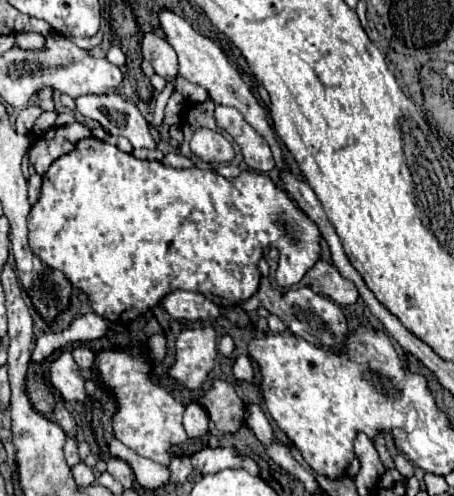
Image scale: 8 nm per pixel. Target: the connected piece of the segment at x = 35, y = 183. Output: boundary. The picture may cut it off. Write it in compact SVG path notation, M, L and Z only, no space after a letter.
M32 174L32 176L28 178L28 202L30 202L30 204L36 204L36 202L38 202L40 184L42 184L42 178L40 178L38 174Z

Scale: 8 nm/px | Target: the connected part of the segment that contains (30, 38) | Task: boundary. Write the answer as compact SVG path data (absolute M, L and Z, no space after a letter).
M20 32L16 36L18 46L24 50L42 50L44 48L44 36L38 36L34 32Z

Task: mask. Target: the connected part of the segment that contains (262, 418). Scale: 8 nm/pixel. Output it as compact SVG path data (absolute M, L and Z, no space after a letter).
M248 404L248 408L246 408L246 424L252 428L252 432L256 434L256 438L262 444L268 446L272 442L278 442L278 438L272 432L270 420L266 418L266 414L262 412L262 408L258 404Z

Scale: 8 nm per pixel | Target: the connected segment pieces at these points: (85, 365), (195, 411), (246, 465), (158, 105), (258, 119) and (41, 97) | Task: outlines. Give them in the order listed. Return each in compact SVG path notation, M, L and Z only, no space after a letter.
M84 346L74 348L72 356L74 356L76 364L78 364L82 370L90 370L90 368L92 368L92 364L94 364L94 354L92 354L88 348L84 348Z
M196 402L188 404L186 414L184 414L184 428L186 428L186 432L192 440L206 436L206 432L208 432L208 412Z
M202 446L192 456L192 466L198 474L216 474L226 468L244 468L252 476L258 476L258 464L246 454L240 454L234 448L210 448Z
M175 80L168 82L166 87L162 92L158 94L155 98L155 109L154 109L154 119L150 125L154 128L158 128L163 123L164 110L167 105L167 102L173 93Z
M160 10L158 12L158 20L160 20L160 26L166 34L166 40L170 42L170 46L176 50L178 54L178 76L186 78L188 82L194 82L194 84L200 84L208 90L210 98L216 102L216 104L222 104L222 106L232 106L236 108L244 118L246 122L268 142L268 146L272 148L272 154L274 154L274 160L276 160L276 166L282 170L282 150L280 150L280 144L276 140L276 134L274 130L270 128L268 120L266 120L266 114L264 114L264 108L258 104L258 100L254 98L254 94L250 92L250 88L244 84L244 80L240 78L240 74L232 68L232 64L228 62L228 58L224 56L222 48L212 42L210 38L204 38L202 34L198 34L182 16L174 14L172 10Z
M42 88L38 90L38 102L42 110L54 110L54 100L52 100L54 90L52 88Z

